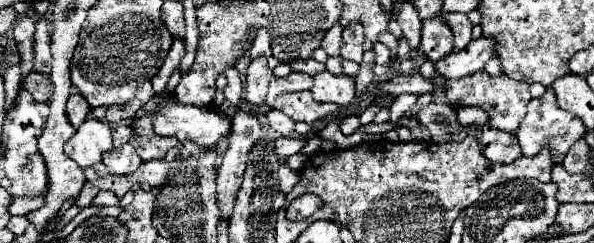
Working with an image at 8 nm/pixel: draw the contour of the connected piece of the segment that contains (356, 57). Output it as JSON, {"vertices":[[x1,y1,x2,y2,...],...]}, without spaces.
{"vertices":[[351,22,343,28,343,42,341,42,341,56,345,60,361,62,363,58,363,26,359,22]]}

